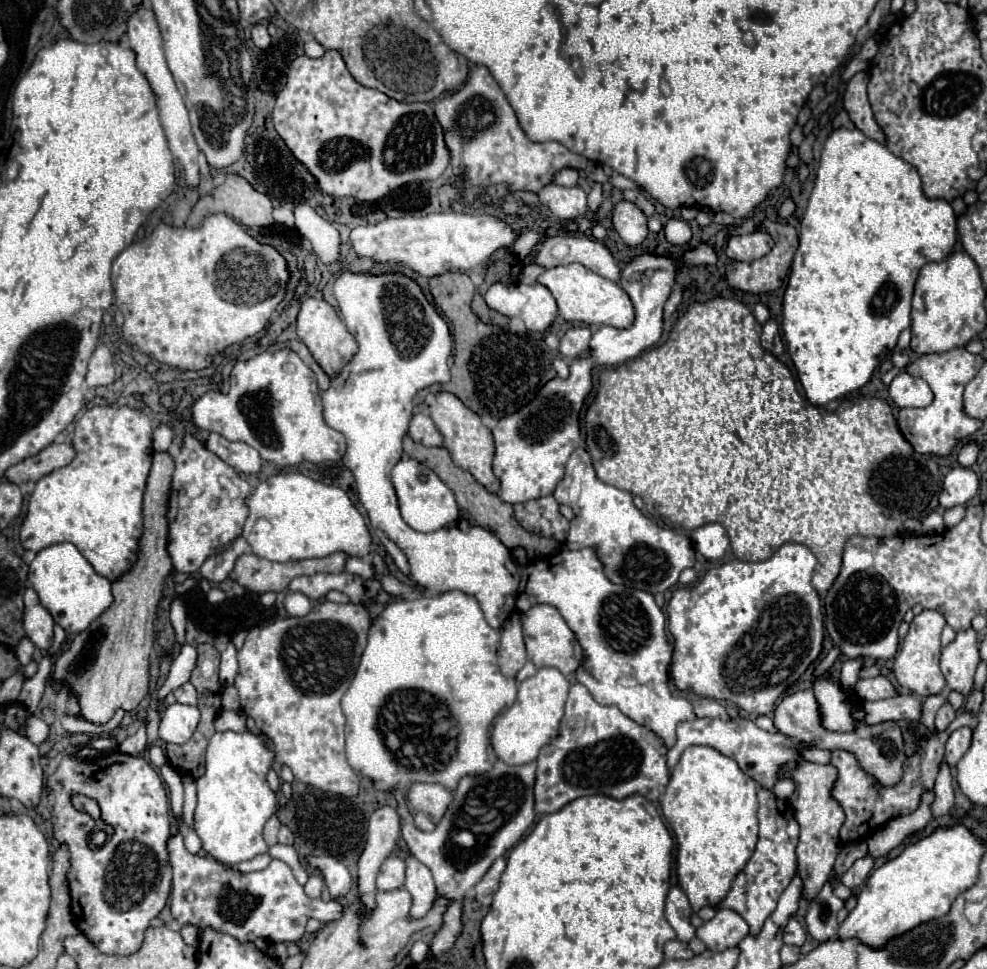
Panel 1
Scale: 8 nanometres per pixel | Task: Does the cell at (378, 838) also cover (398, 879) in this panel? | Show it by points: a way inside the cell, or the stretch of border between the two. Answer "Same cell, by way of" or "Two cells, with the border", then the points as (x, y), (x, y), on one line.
Two cells, with the border (377, 889), (375, 881), (380, 866), (382, 865), (382, 862), (386, 860), (388, 856), (391, 856), (394, 852), (396, 852)

